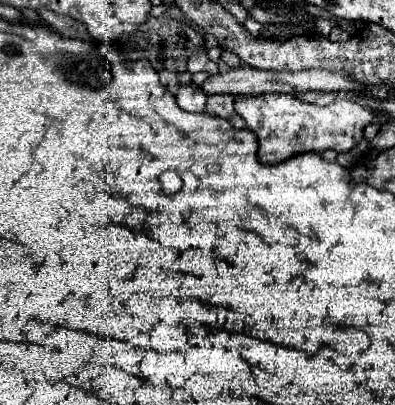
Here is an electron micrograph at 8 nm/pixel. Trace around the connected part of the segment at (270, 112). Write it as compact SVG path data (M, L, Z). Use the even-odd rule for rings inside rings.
M265 93L265 95L239 95L235 97L235 111L245 119L247 127L259 137L259 161L267 165L281 163L295 153L333 149L337 153L349 151L363 139L363 127L375 117L373 111L337 97L329 107L317 107L297 99L293 93Z

